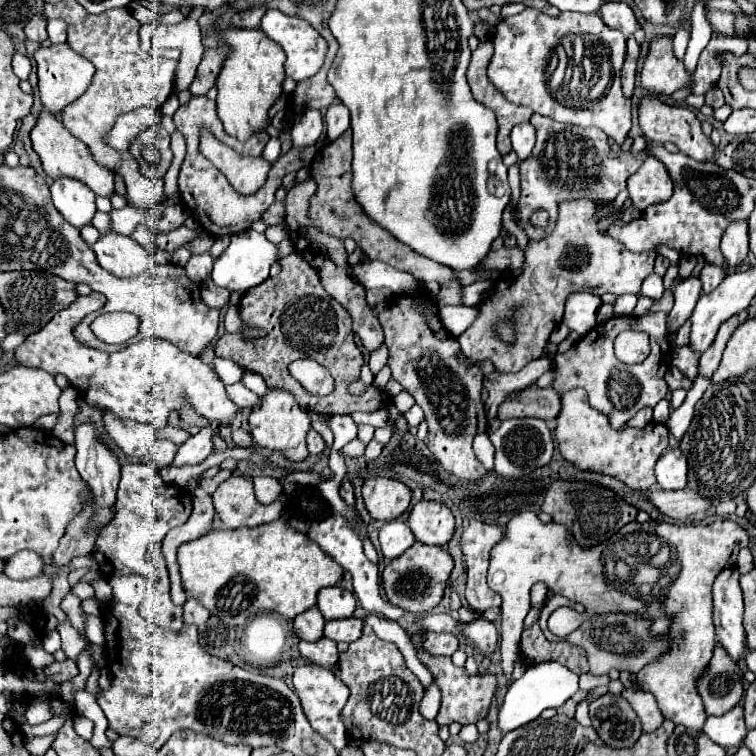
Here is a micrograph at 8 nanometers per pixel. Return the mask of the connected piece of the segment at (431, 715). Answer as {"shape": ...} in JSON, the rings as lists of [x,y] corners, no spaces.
{"shape":[[[437,683],[429,685],[425,689],[425,695],[423,695],[423,701],[421,701],[421,707],[419,707],[419,713],[427,719],[435,719],[437,711],[439,711],[439,705],[441,705],[441,689]]]}

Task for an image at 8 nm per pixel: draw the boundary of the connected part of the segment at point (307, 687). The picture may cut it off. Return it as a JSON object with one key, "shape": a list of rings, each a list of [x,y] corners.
{"shape":[[[303,665],[293,673],[293,685],[297,691],[297,697],[301,699],[303,713],[311,727],[323,735],[337,751],[341,751],[347,745],[347,731],[341,719],[341,711],[349,699],[349,689],[347,685],[333,675],[331,669],[319,667],[319,665]]]}

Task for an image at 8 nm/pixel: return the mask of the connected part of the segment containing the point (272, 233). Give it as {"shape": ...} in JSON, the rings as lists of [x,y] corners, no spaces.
{"shape":[[[283,223],[281,225],[269,225],[267,231],[265,231],[265,237],[271,239],[273,243],[279,243],[279,241],[283,241],[287,237],[287,229],[285,229]]]}

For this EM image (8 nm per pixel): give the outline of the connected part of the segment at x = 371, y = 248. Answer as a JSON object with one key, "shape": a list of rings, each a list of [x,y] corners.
{"shape":[[[345,131],[343,137],[339,137],[333,143],[327,143],[323,151],[315,157],[311,165],[311,177],[317,179],[317,193],[315,199],[311,199],[311,219],[317,227],[321,227],[325,233],[339,237],[339,239],[355,239],[355,243],[361,247],[361,251],[369,259],[379,259],[383,263],[389,263],[391,267],[411,273],[415,279],[429,283],[437,281],[443,283],[443,289],[437,293],[435,301],[437,307],[441,305],[459,305],[461,303],[461,285],[453,279],[451,269],[443,267],[419,253],[415,253],[411,247],[399,243],[387,229],[383,229],[379,223],[375,223],[363,207],[355,201],[353,189],[351,189],[351,131]]]}

